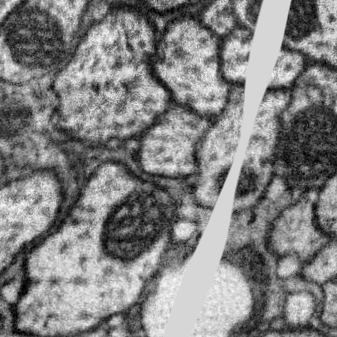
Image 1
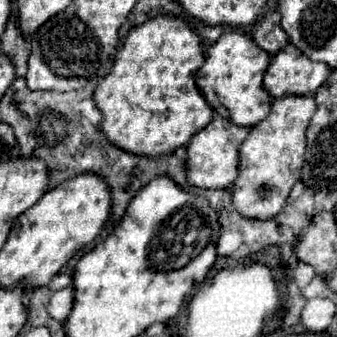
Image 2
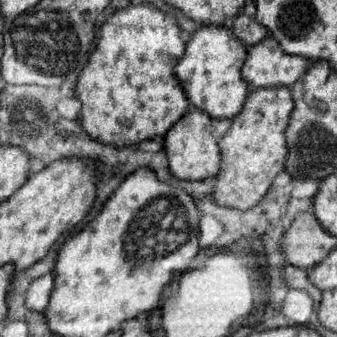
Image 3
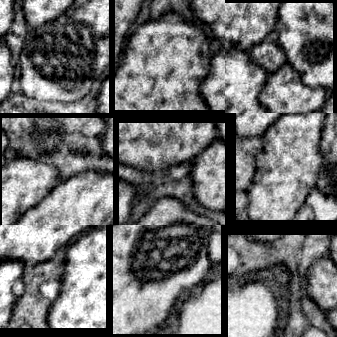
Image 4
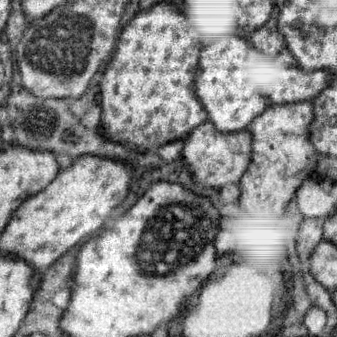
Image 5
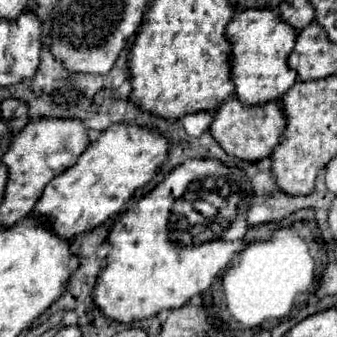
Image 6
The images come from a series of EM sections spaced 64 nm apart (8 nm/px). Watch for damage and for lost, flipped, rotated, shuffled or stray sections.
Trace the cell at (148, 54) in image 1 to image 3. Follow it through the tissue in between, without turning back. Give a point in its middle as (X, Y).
(129, 90)

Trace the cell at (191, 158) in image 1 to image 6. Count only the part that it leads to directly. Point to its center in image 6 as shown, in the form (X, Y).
(251, 132)

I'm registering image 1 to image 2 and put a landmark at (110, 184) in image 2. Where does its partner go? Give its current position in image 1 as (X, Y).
(71, 166)

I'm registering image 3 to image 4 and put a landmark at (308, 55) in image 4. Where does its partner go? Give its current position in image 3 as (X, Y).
(292, 21)

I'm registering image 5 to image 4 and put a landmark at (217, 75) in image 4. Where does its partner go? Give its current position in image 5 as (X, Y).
(204, 73)

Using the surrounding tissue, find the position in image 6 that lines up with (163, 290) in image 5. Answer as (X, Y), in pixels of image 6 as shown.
(187, 270)

